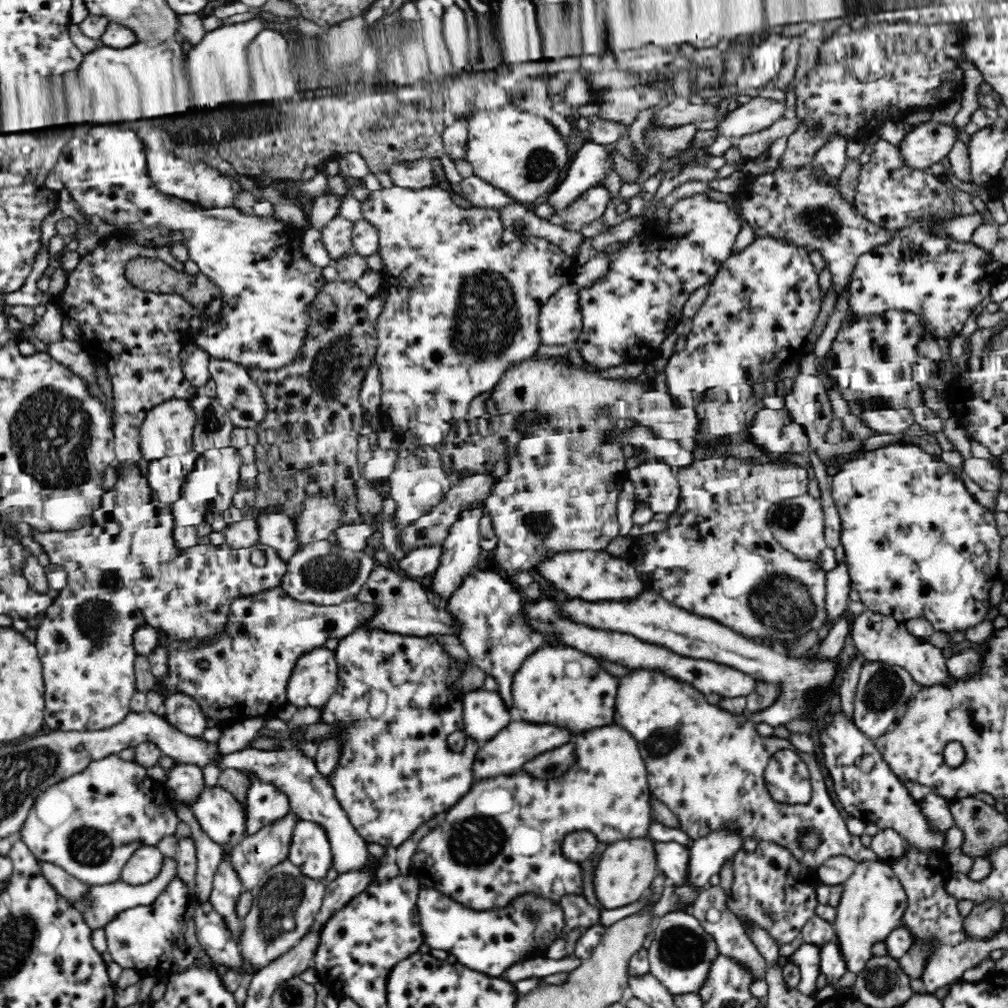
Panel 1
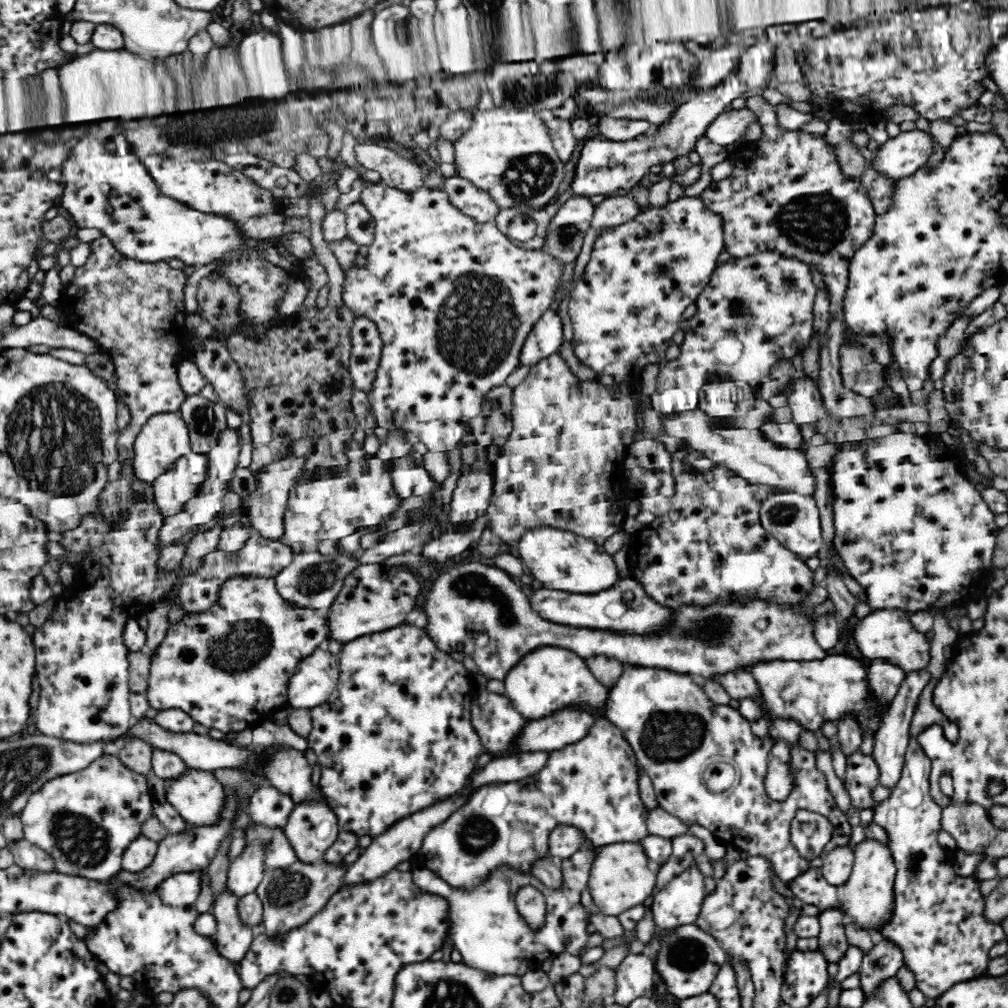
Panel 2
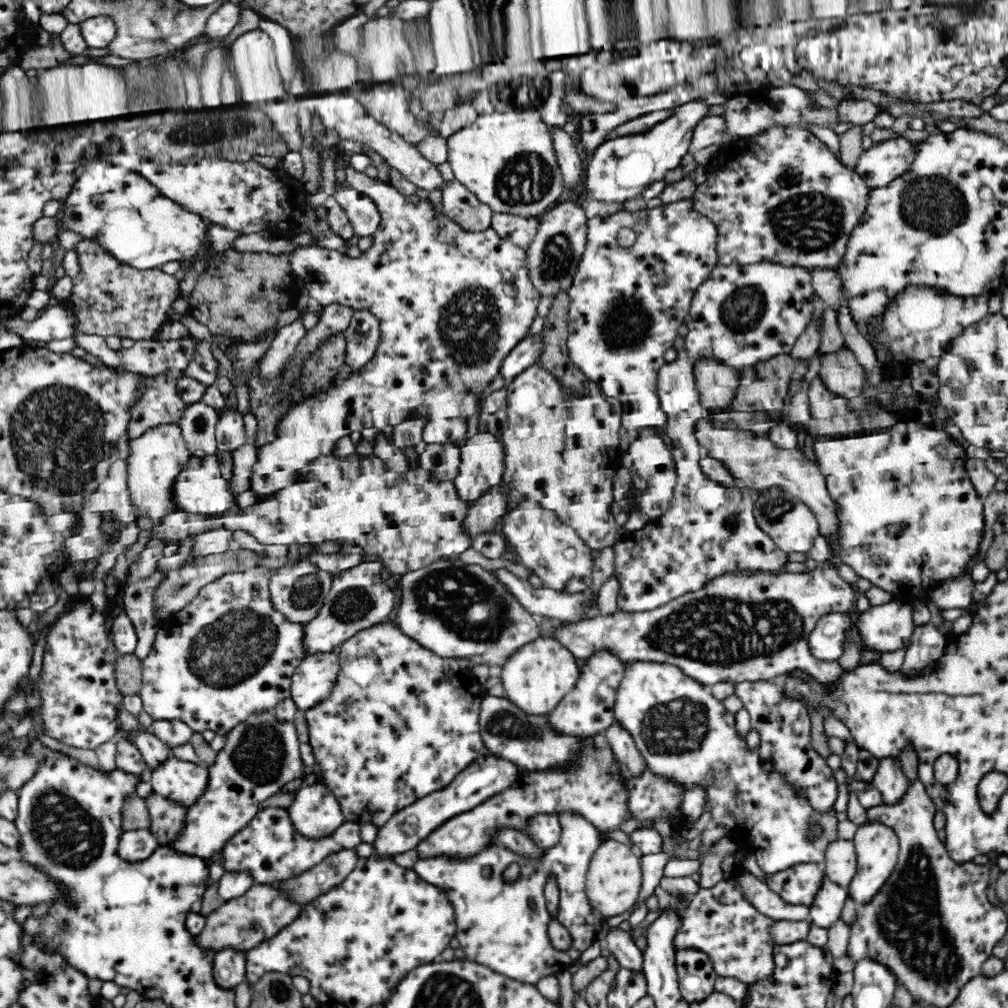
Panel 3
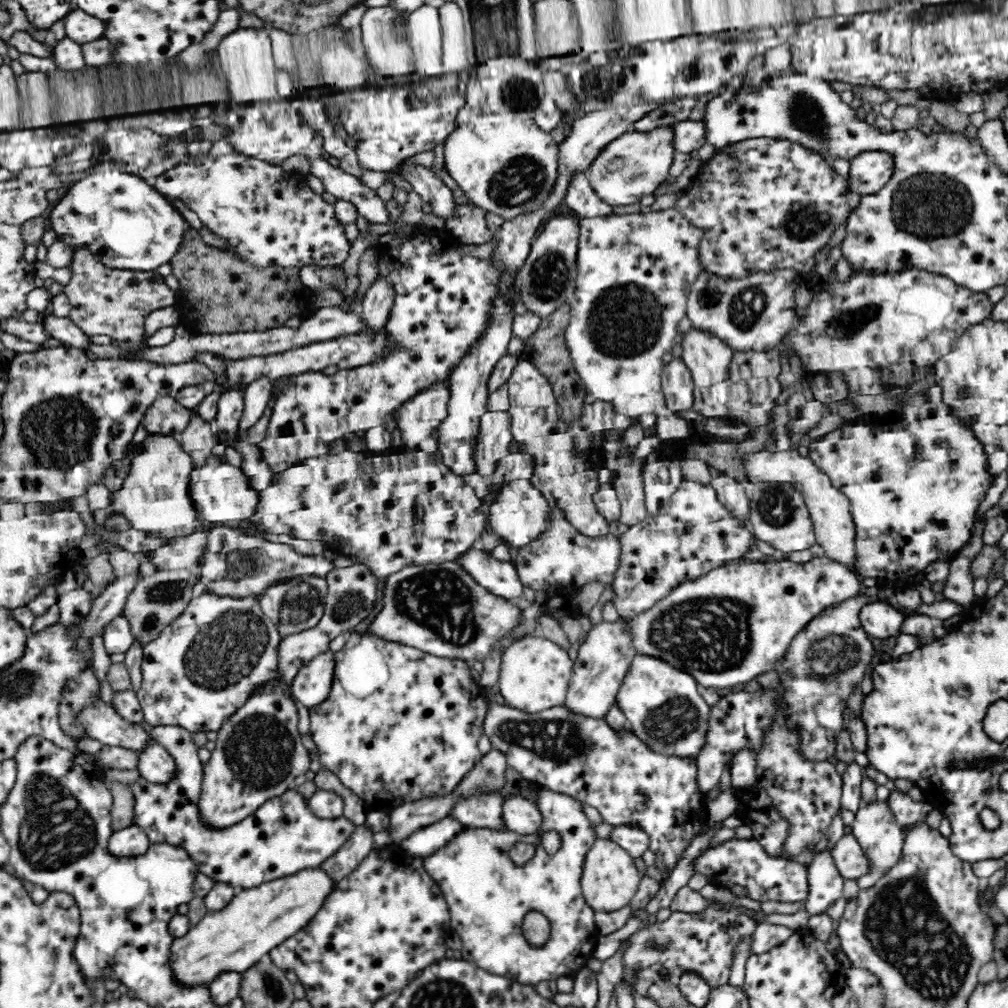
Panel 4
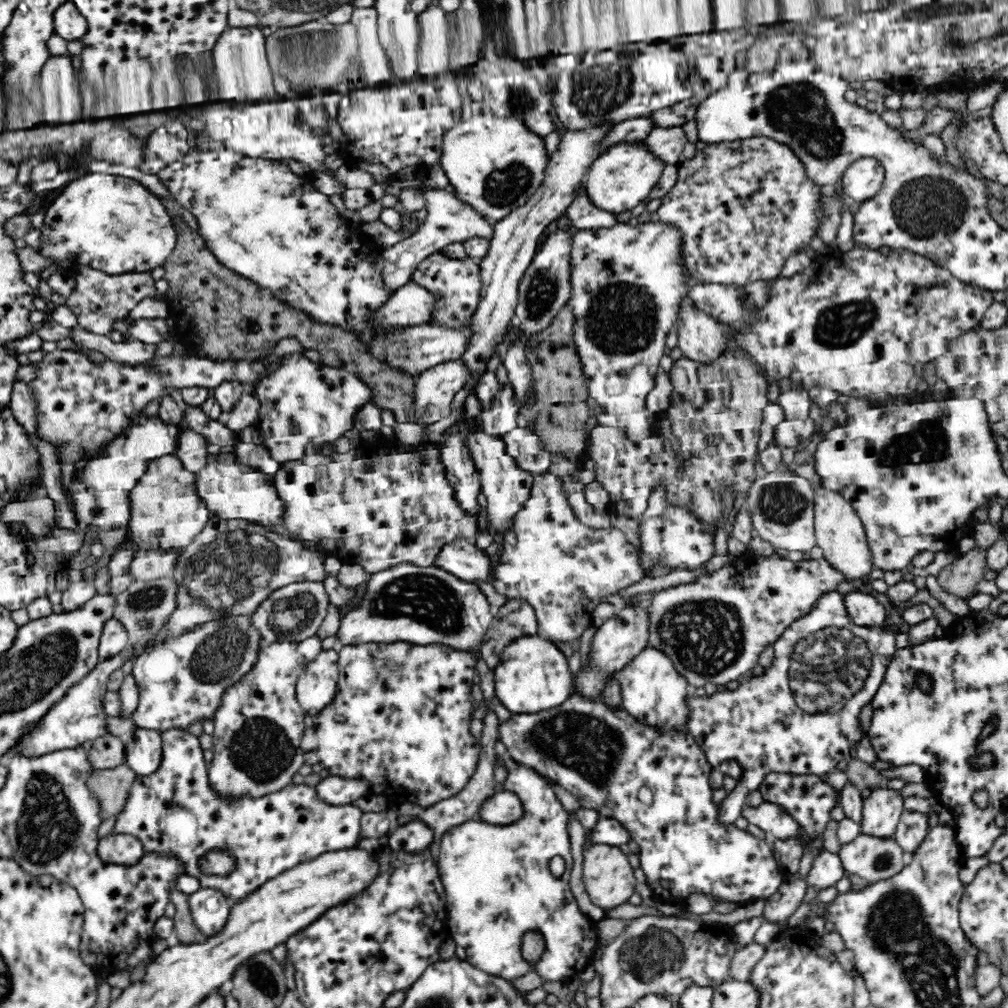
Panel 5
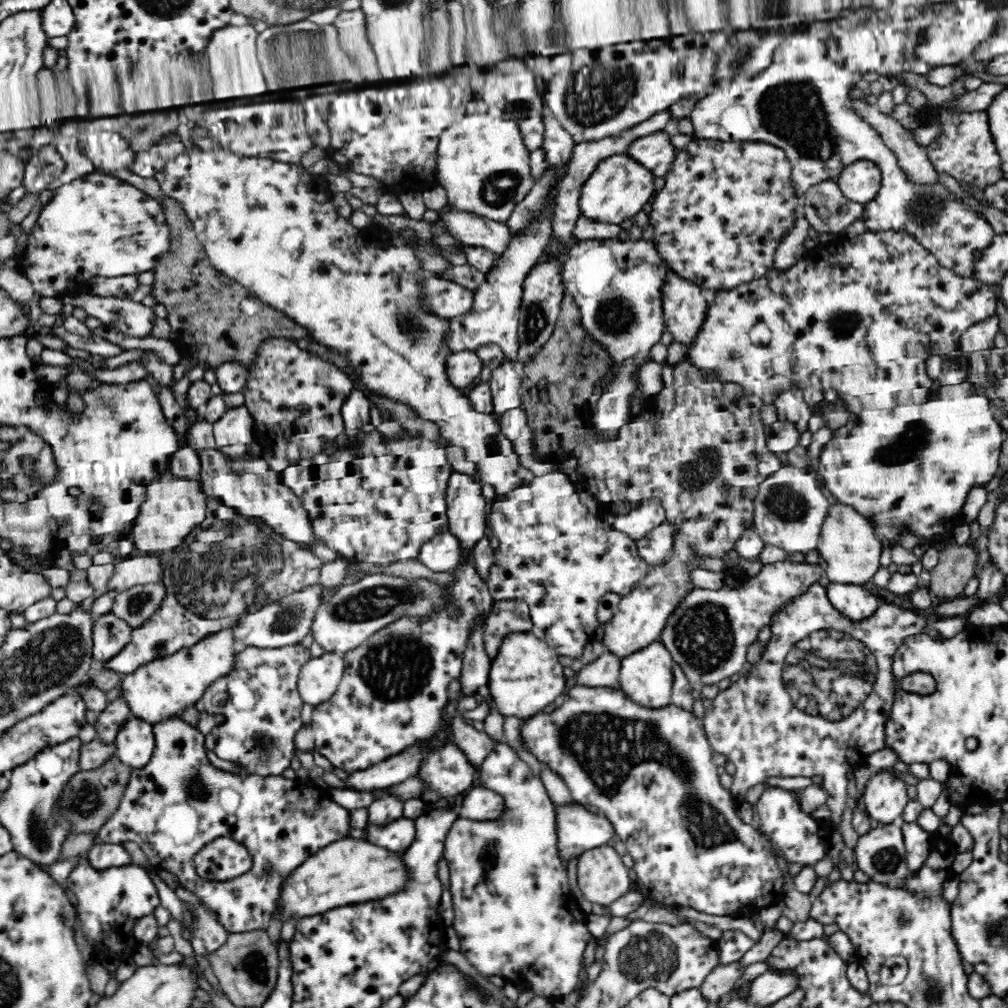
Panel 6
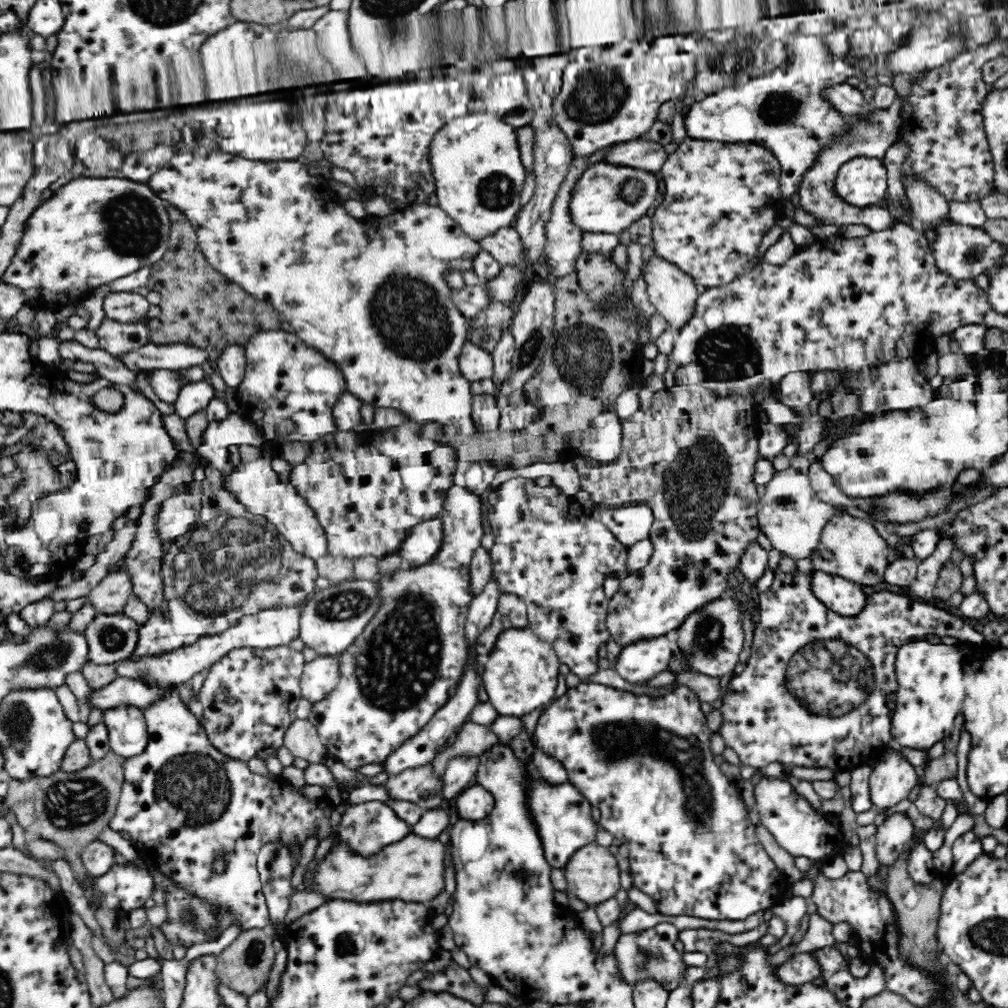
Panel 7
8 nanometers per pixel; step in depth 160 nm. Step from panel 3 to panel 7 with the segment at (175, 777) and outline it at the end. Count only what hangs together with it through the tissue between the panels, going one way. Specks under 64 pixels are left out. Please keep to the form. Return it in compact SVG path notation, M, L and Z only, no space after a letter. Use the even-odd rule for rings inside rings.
M122 704L103 710L102 723L106 725L111 750L125 759L140 754L148 744L147 722L143 709L139 706Z

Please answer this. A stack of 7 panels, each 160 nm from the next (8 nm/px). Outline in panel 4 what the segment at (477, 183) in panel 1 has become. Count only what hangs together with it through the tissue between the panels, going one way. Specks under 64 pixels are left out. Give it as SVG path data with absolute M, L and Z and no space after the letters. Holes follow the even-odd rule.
M466 203L466 206L458 204L456 216L446 219L444 229L457 238L461 244L479 245L491 241L491 232L485 220L486 211Z

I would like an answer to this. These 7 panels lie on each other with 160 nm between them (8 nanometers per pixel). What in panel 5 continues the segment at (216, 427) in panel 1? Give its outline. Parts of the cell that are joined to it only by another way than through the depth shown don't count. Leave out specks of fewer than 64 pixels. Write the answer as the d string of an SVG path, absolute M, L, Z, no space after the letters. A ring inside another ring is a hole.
M189 429L180 434L177 449L173 454L180 459L182 468L197 474L207 465L207 458L210 456L206 446L208 443L204 436Z

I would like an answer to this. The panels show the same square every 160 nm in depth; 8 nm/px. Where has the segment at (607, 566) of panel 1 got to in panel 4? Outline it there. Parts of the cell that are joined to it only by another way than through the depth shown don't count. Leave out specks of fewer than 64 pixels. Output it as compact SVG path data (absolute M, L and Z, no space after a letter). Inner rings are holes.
M516 478L500 484L492 482L490 494L492 500L488 506L488 524L491 531L503 539L508 546L520 549L527 546L528 542L536 540L536 536L546 530L550 506L542 491L531 483L531 479Z

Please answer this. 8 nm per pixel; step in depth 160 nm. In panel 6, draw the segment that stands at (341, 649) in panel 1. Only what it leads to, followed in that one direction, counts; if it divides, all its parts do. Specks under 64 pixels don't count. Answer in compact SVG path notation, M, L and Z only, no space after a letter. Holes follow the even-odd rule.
M453 472L446 490L447 530L458 539L461 558L459 564L450 572L454 581L445 588L435 611L428 617L401 617L394 623L384 626L354 650L343 654L345 672L336 693L322 704L313 708L311 727L315 734L315 750L320 757L327 758L335 768L344 768L346 772L356 772L370 768L378 762L398 754L417 741L430 738L442 724L442 710L449 700L447 686L457 682L462 670L462 658L470 631L475 619L489 615L494 598L489 587L477 574L473 565L472 550L486 534L485 498L482 484L472 481L472 477ZM454 739L432 751L421 764L419 776L443 798L456 801L477 784L477 766L470 764Z

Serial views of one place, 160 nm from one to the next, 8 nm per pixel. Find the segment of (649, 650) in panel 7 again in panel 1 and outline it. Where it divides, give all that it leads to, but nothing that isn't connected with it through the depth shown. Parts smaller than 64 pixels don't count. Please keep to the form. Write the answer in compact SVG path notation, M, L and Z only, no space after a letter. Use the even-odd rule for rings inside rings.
M634 670L628 676L619 678L619 682L614 722L636 739L638 750L646 765L648 786L652 796L668 805L678 817L681 830L686 832L688 837L695 841L712 832L727 830L727 832L735 832L742 842L746 837L753 838L757 844L764 840L775 842L791 851L805 867L813 869L817 869L828 858L838 855L850 857L857 863L880 860L870 847L862 844L859 836L854 836L847 830L844 817L828 791L816 757L792 746L792 751L798 752L799 757L807 764L811 780L810 799L804 804L797 805L776 802L764 787L763 774L768 760L776 750L790 746L788 739L776 738L776 735L762 736L756 730L755 722L749 720L746 713L732 714L722 710L719 705L708 703L706 696L694 690L690 684L678 682L660 670ZM807 827L810 830L818 829L822 835L821 843L813 853L802 851L802 847L796 841L796 838L801 836L801 829Z

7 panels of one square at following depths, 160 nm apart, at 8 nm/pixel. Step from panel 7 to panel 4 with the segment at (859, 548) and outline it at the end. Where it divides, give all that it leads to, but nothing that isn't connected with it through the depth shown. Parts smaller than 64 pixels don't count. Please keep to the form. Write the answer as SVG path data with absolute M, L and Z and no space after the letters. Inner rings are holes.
M796 449L773 453L764 450L746 455L743 465L750 482L792 482L795 489L803 494L813 522L816 542L824 549L826 557L855 570L856 529L849 498L840 489L832 486L830 477L822 473L809 456L802 457Z

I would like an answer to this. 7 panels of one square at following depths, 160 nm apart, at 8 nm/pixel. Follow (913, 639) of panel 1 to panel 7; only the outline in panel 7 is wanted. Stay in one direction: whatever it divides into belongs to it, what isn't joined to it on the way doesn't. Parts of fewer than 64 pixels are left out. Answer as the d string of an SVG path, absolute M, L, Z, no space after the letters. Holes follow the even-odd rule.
M812 570L810 587L812 593L826 608L841 616L857 616L864 608L867 594L862 585L824 570Z

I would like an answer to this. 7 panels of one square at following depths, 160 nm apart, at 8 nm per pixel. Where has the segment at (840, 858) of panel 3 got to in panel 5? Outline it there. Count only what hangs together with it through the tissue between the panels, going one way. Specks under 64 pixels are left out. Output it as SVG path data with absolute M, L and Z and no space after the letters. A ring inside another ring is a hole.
M860 833L852 842L841 846L839 857L845 871L861 886L892 878L908 864L894 836L878 838Z

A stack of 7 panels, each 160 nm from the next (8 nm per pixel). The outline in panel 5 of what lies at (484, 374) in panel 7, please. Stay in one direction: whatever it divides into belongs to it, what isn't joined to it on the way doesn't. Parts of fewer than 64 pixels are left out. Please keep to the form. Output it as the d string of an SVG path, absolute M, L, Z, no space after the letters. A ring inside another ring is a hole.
M462 358L438 364L416 377L413 415L427 427L450 414L454 395L468 384L469 368Z

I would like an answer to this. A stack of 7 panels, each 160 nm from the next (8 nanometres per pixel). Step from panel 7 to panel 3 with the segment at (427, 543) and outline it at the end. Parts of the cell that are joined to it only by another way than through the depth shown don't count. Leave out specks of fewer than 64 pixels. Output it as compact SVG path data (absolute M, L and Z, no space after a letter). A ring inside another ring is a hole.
M506 568L490 572L532 616L546 617L557 623L568 621L574 624L587 618L582 605L586 602L584 593L565 594L547 587L537 590L533 588L530 580L521 580Z

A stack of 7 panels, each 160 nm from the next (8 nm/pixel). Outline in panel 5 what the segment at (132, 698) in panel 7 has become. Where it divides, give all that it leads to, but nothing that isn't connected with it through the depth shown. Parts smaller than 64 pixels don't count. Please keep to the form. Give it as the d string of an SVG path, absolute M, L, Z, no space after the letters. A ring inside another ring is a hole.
M228 615L220 620L212 620L212 622L208 622L208 624L202 624L202 626L198 626L196 630L190 630L187 633L181 634L179 637L166 639L165 641L156 643L154 646L150 645L149 647L146 647L143 650L143 653L135 658L133 670L131 672L132 676L135 678L139 693L139 701L136 710L133 712L132 718L136 726L150 730L157 730L160 733L172 728L186 729L187 726L192 724L192 722L203 722L206 718L212 718L212 716L214 716L214 712L216 712L216 708L220 706L220 699L222 699L226 688L237 684L248 670L252 670L252 666L256 664L258 649L261 646L263 646L263 642L260 640L260 633L256 632L256 628L252 626L250 616Z

